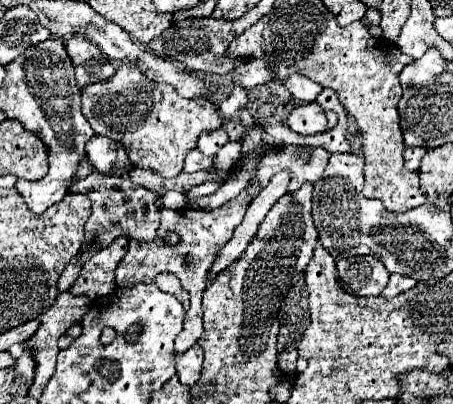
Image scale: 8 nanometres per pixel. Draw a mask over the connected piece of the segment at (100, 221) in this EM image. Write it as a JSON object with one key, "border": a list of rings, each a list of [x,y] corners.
{"border":[[[91,173],[83,179],[77,179],[71,187],[69,193],[83,193],[89,195],[93,201],[91,205],[91,217],[85,223],[85,241],[83,247],[79,249],[79,255],[75,255],[63,275],[59,277],[59,293],[71,289],[75,279],[79,277],[83,265],[87,263],[89,257],[93,257],[97,251],[103,247],[109,247],[117,237],[131,237],[137,241],[153,241],[157,237],[159,229],[159,207],[157,207],[157,195],[131,183],[127,175],[103,175],[103,173]]]}

